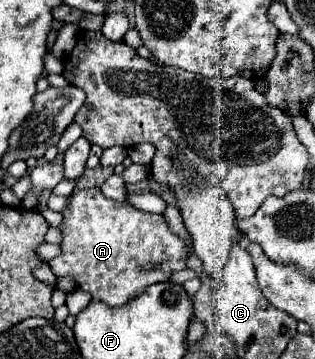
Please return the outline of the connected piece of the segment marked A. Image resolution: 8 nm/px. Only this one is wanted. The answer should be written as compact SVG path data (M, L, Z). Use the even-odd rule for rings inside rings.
M101 189L71 193L61 215L61 255L51 259L49 267L59 277L69 275L75 287L87 291L93 301L103 301L111 307L123 305L149 285L169 281L175 271L185 269L189 249L171 231L163 215L145 213L129 203L109 199Z

